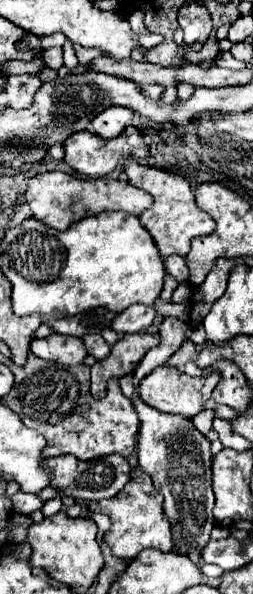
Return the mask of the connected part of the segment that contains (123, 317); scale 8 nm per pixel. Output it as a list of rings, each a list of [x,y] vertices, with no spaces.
[[[132,305],[124,313],[120,313],[120,315],[114,317],[110,327],[116,333],[134,333],[134,331],[148,329],[154,323],[154,319],[156,319],[154,307],[148,307],[148,305]]]

